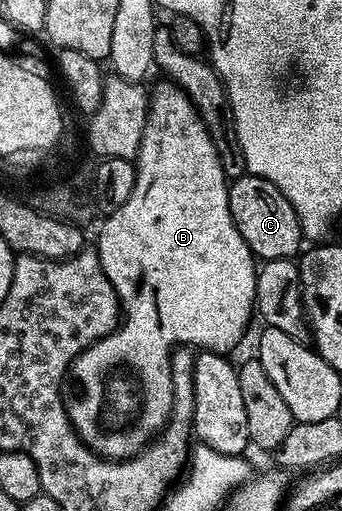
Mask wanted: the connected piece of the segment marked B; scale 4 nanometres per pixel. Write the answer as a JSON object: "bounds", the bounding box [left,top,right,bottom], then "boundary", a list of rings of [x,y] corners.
{"bounds":[65,80,257,460],"boundary":[[[159,80],[155,87],[150,87],[149,101],[147,104],[147,123],[145,132],[141,136],[139,153],[133,159],[135,163],[135,183],[133,193],[129,200],[121,204],[121,208],[114,210],[112,214],[106,215],[103,227],[99,230],[99,243],[97,249],[101,268],[105,276],[109,276],[109,284],[119,297],[121,307],[121,321],[117,329],[104,338],[98,338],[90,348],[81,352],[72,360],[69,371],[69,381],[65,386],[65,405],[67,415],[71,421],[71,427],[77,432],[77,436],[93,453],[108,460],[122,460],[132,458],[139,454],[151,442],[151,439],[167,425],[171,418],[173,408],[173,380],[171,379],[171,356],[177,348],[198,348],[203,352],[226,355],[243,338],[247,325],[251,322],[251,314],[256,313],[255,309],[255,276],[257,273],[257,259],[251,253],[249,244],[245,244],[245,236],[237,232],[237,224],[233,224],[233,216],[229,212],[229,192],[227,191],[229,179],[221,168],[221,160],[217,156],[217,148],[197,112],[197,108],[185,96],[180,86],[173,82]]]}

